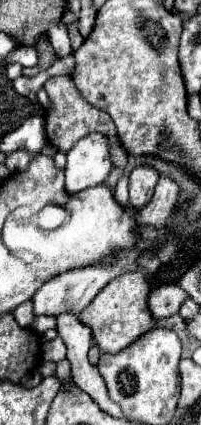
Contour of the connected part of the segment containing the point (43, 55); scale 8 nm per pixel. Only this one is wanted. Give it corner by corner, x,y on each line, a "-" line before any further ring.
40,38
35,49
38,55
38,65
31,68
23,68
23,76
36,76
41,71
47,70
58,59
51,43
47,38

